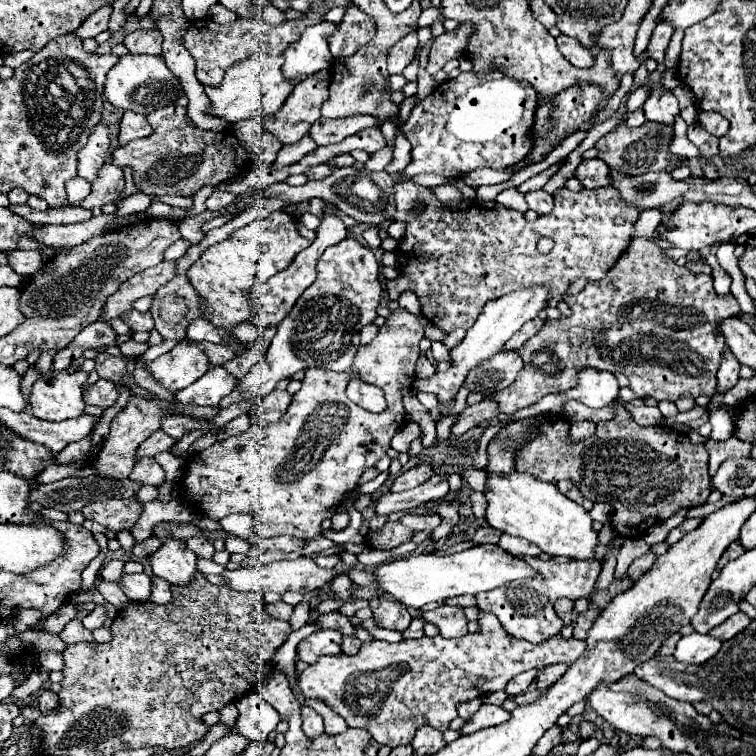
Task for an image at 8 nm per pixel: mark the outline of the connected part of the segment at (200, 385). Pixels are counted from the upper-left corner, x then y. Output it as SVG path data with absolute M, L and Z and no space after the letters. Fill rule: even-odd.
M221 366L207 370L197 382L179 390L175 394L177 404L193 404L193 406L217 406L221 398L233 392L237 378Z

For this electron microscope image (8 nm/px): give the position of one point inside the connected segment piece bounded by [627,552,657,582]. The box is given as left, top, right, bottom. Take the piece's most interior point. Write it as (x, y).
(641, 565)

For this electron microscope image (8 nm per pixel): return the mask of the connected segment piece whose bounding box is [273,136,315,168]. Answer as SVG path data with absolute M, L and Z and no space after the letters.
M309 136L301 138L301 140L299 140L297 144L293 144L293 146L283 146L283 148L279 150L279 154L277 154L277 160L273 162L273 168L285 168L285 166L289 166L289 164L301 160L301 156L305 156L305 154L311 152L313 148L315 148L315 144L311 142Z

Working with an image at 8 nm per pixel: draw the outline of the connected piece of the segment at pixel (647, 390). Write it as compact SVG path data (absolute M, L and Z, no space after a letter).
M633 238L627 252L617 260L615 268L611 268L603 280L585 286L579 294L567 294L563 302L571 306L571 316L547 320L545 326L517 350L525 366L517 374L517 380L511 384L511 388L495 394L501 414L513 414L539 402L551 392L565 392L573 388L575 374L585 366L623 372L631 382L631 390L639 398L677 402L681 396L711 396L717 386L715 374L725 348L719 322L725 316L737 316L741 312L731 294L715 294L711 276L693 274L687 268L679 268L673 260L663 256L659 246L647 242L645 238Z

